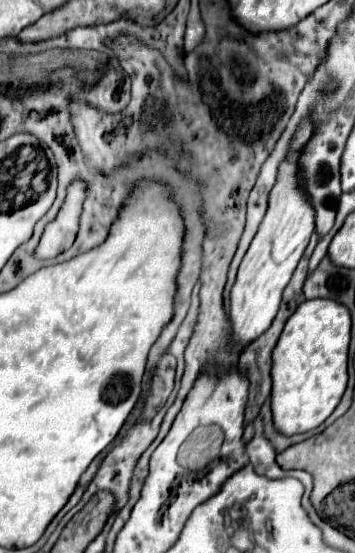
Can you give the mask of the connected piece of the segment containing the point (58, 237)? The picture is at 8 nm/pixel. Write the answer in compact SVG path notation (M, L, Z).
M76 181L68 187L68 197L62 211L52 223L46 225L42 239L34 249L36 259L54 259L72 245L72 239L76 239L78 215L84 197L86 197L86 185L82 181Z

